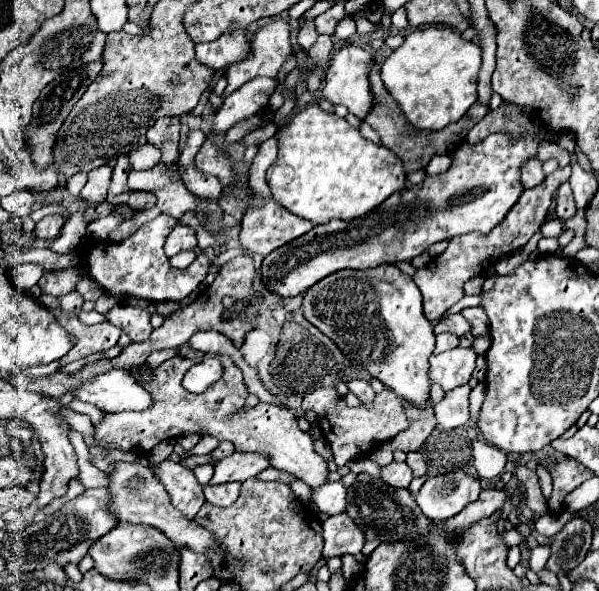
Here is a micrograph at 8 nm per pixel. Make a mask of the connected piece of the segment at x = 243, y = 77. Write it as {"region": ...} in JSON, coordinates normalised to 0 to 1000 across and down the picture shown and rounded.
{"region":[[[461,32],[434,46],[421,66],[421,93],[404,107],[374,113],[374,130],[381,144],[371,164],[391,157],[411,137],[427,130],[451,130],[464,137],[464,124],[484,93],[487,93],[487,76],[484,76],[484,49],[477,36]]]}

